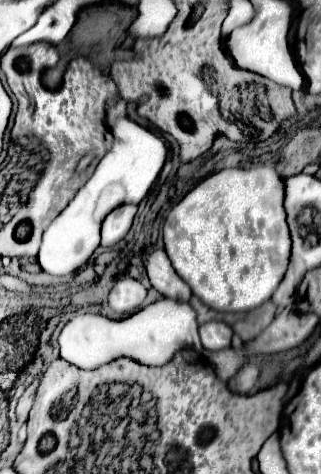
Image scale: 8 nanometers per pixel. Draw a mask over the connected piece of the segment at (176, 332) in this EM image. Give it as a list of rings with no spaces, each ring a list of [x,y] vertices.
[[[160,299],[122,321],[112,321],[104,315],[92,313],[76,315],[62,327],[58,343],[64,361],[88,371],[118,357],[130,357],[142,365],[164,365],[182,347],[200,351],[196,313],[188,303],[178,303],[174,299]]]

